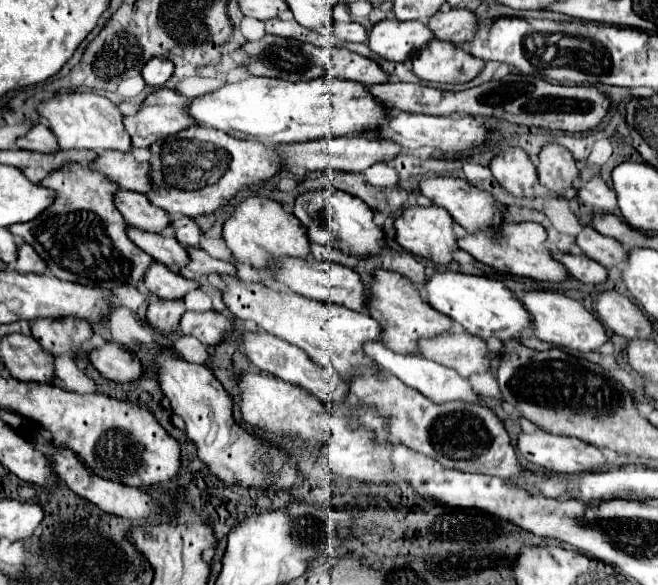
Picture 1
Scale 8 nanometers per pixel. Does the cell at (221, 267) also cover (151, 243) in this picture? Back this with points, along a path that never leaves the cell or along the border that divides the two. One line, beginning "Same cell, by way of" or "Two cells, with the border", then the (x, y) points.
Two cells, with the border (179, 273), (179, 271), (189, 262), (188, 251), (186, 250), (186, 248)

